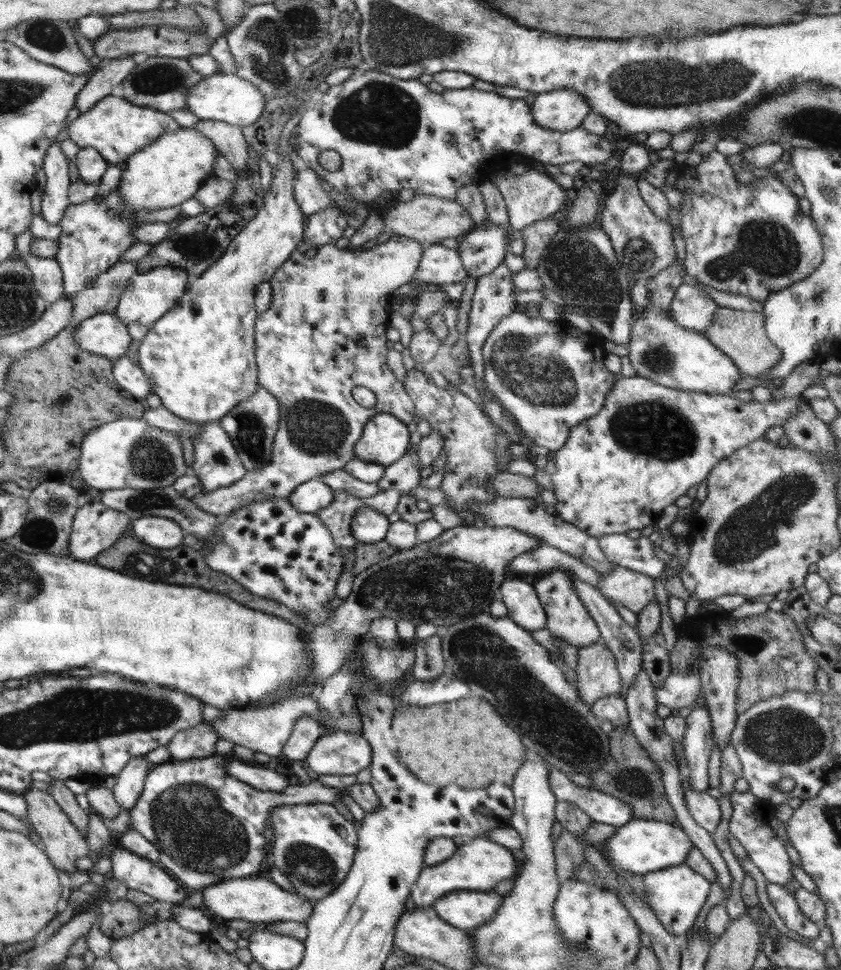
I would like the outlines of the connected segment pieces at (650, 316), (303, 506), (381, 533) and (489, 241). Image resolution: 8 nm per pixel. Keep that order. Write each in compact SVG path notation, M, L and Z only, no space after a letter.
M646 307L643 314L632 321L631 336L627 348L630 362L636 369L638 376L643 376L668 388L700 391L706 394L729 394L732 389L737 390L741 380L741 372L734 361L726 356L726 353L720 352L702 333L684 329L676 324L669 307Z
M317 477L297 486L288 500L300 512L316 513L332 504L334 497L335 491Z
M362 507L354 515L351 531L358 543L373 543L385 538L390 525L385 514Z
M490 224L475 226L459 239L457 250L468 278L480 279L504 261L508 249L506 235L508 230L504 226Z

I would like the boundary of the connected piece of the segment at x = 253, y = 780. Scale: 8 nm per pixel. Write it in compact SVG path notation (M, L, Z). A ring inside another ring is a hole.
M228 761L225 762L225 776L230 775L261 791L282 792L289 787L286 775L270 768L250 766L250 762Z

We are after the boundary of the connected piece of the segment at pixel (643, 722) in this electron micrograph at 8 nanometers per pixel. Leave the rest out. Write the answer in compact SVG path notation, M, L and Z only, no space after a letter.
M643 668L638 671L638 675L632 681L630 689L623 692L622 698L627 706L627 714L629 715L629 727L633 731L638 743L648 752L652 762L661 770L661 779L665 788L665 793L671 808L674 810L676 819L680 823L680 828L689 836L694 847L696 847L703 854L703 857L710 862L716 871L715 881L720 884L723 890L729 890L731 885L731 876L726 866L726 861L722 857L720 850L716 847L712 839L712 834L706 829L700 827L696 821L690 816L690 811L685 803L685 791L682 789L682 780L680 779L679 767L677 767L677 760L674 760L674 748L672 748L671 737L665 731L663 726L663 719L657 716L657 703L654 698L654 688L650 677L646 675Z

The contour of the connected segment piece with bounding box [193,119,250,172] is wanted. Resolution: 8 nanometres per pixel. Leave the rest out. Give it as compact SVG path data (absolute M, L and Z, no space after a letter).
M202 119L193 126L193 129L209 138L218 152L232 164L237 172L248 172L250 168L247 164L248 143L241 127L222 121Z

